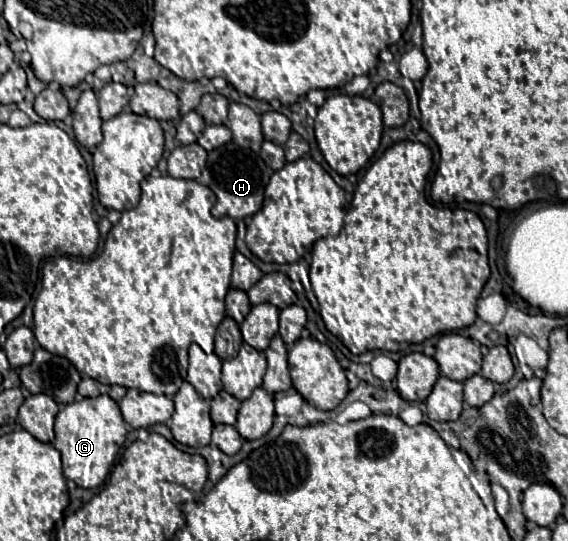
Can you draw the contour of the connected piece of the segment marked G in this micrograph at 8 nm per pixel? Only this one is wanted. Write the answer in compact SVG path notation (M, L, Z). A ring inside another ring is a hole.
M99 395L95 399L77 399L65 407L55 417L55 441L53 447L61 453L63 473L67 479L75 481L79 487L91 489L103 485L109 469L125 443L127 429L119 405L109 395Z

